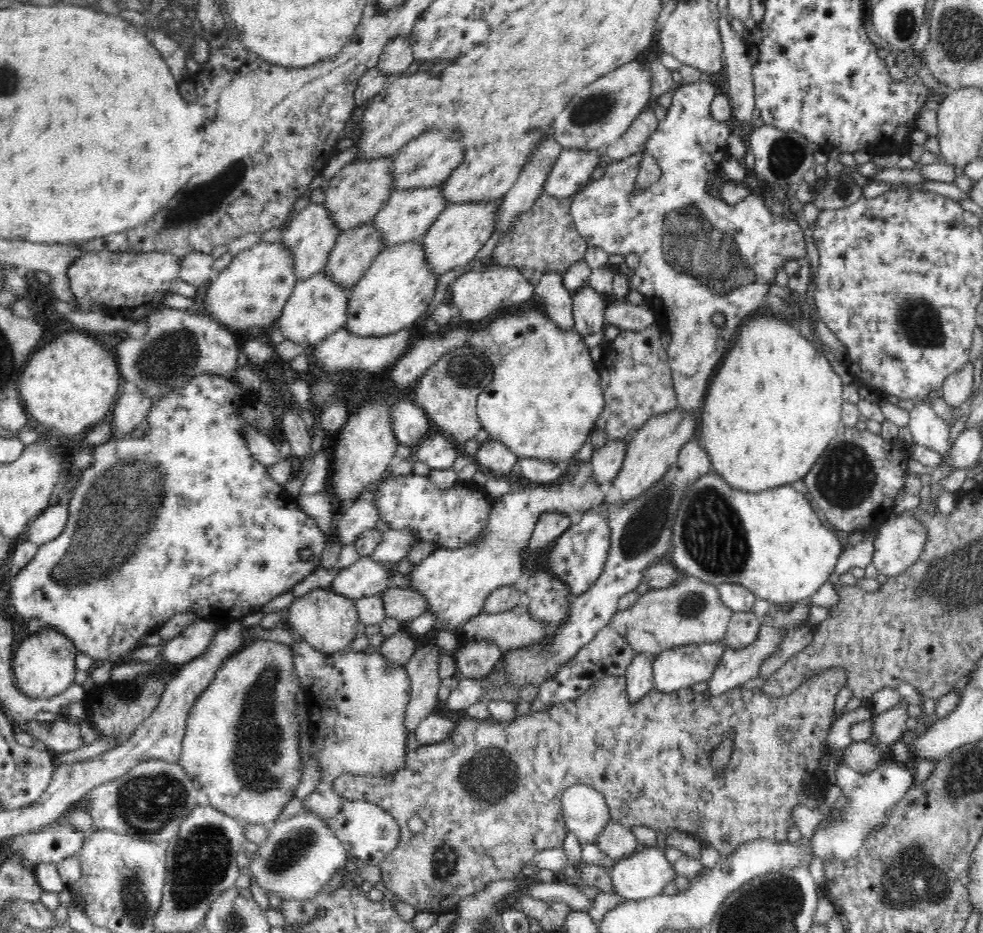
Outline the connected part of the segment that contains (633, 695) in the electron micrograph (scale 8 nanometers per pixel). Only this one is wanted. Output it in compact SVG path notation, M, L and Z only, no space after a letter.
M635 652L624 677L626 692L629 693L630 700L638 701L655 686L652 658L646 653Z

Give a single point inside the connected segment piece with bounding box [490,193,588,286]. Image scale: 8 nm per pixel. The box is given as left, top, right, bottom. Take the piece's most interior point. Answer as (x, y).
(544, 240)

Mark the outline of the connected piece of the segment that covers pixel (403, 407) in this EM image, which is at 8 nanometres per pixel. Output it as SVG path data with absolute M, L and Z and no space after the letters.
M412 401L394 403L392 428L399 444L414 447L430 432L430 420L423 409Z

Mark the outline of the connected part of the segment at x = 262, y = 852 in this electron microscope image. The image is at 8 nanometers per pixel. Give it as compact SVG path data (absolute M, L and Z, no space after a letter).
M298 812L292 818L276 820L268 825L268 836L255 854L254 860L249 862L249 868L255 876L255 882L264 888L270 900L282 900L283 897L311 898L328 884L338 872L344 871L347 860L350 859L346 849L335 838L335 831L332 831L326 823L318 816L307 815L306 812Z

